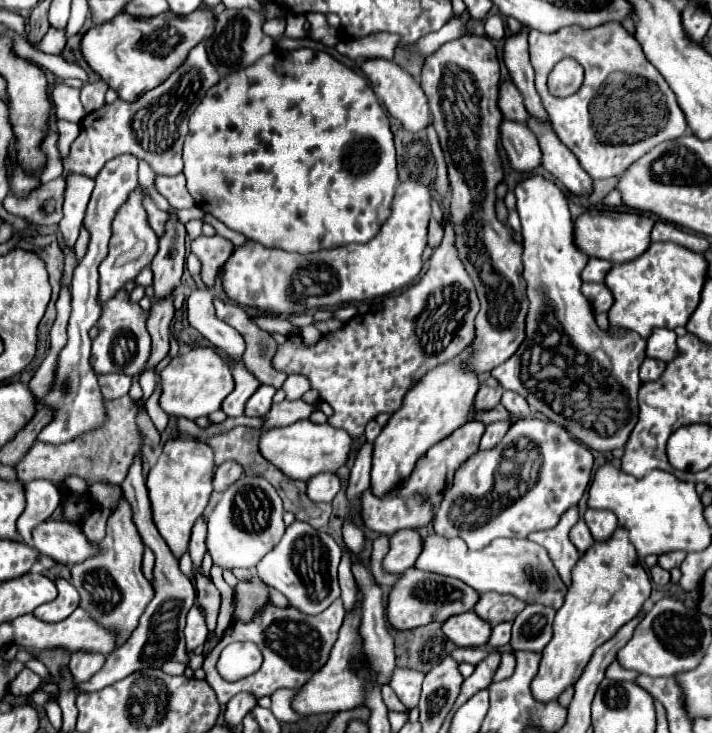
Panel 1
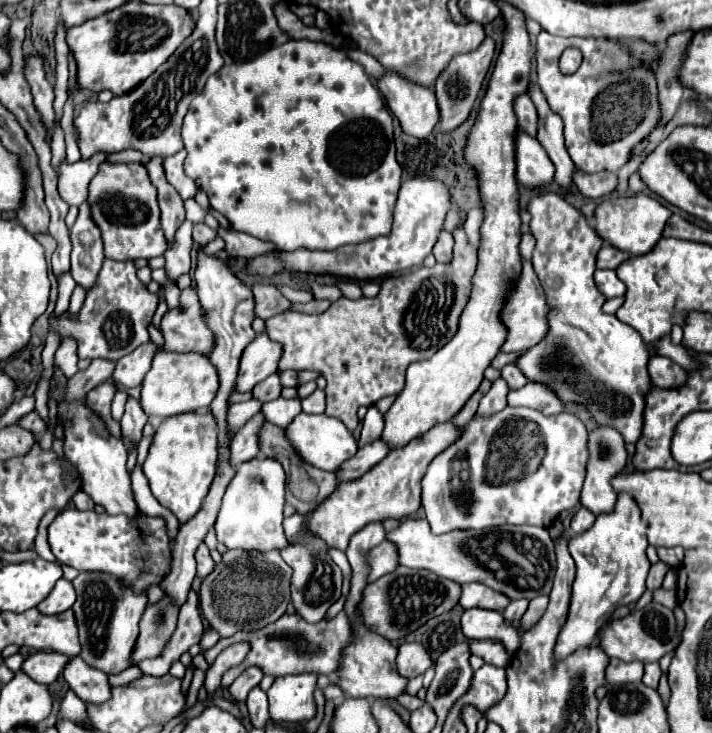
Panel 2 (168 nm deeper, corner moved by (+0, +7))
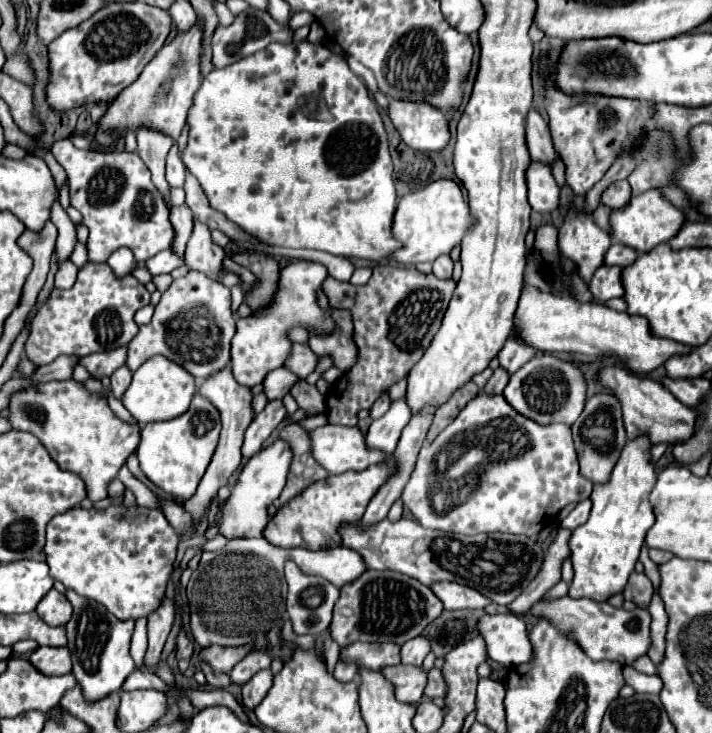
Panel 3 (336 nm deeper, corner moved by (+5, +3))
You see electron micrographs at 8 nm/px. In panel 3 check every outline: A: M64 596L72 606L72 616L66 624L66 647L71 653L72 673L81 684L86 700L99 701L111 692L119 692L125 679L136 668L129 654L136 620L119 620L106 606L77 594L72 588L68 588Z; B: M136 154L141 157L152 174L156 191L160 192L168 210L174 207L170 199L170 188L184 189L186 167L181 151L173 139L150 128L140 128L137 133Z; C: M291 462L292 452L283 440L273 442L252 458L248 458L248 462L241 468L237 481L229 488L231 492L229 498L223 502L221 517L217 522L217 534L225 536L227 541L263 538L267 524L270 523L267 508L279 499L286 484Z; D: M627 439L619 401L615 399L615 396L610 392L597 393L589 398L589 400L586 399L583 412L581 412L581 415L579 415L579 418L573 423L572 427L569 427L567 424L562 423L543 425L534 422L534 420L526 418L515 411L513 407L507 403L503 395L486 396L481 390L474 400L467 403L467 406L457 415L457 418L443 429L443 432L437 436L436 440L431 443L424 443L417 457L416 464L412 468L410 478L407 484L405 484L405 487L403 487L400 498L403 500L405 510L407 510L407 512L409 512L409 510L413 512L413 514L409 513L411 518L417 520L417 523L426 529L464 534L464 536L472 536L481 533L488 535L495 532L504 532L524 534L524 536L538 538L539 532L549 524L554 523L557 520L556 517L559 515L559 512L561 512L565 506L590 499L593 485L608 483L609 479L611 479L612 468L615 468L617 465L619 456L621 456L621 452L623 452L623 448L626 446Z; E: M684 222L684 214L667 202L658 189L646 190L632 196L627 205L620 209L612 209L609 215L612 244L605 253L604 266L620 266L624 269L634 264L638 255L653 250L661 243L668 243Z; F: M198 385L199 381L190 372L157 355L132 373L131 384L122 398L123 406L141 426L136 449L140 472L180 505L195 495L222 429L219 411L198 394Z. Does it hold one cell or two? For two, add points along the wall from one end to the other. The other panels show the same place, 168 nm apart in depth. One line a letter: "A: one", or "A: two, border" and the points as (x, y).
A: one
B: two, border (173, 142), (165, 159), (165, 179), (170, 187)
C: one
D: two, border (572, 427), (571, 437), (577, 457), (579, 473), (592, 485)
E: two, border (612, 243), (622, 243), (632, 248), (638, 254)
F: two, border (197, 394), (190, 401), (189, 407), (181, 415), (163, 421), (144, 423), (141, 426)

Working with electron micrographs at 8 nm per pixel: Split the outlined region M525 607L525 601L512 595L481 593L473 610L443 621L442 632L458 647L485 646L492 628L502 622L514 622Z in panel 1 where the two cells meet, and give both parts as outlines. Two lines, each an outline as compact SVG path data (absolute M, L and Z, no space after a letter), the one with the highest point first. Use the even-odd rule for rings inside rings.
M487 592L480 594L473 611L494 628L502 622L514 622L525 607L527 607L525 601L512 595Z
M473 610L454 615L443 621L442 632L458 647L485 646L492 632L488 621Z

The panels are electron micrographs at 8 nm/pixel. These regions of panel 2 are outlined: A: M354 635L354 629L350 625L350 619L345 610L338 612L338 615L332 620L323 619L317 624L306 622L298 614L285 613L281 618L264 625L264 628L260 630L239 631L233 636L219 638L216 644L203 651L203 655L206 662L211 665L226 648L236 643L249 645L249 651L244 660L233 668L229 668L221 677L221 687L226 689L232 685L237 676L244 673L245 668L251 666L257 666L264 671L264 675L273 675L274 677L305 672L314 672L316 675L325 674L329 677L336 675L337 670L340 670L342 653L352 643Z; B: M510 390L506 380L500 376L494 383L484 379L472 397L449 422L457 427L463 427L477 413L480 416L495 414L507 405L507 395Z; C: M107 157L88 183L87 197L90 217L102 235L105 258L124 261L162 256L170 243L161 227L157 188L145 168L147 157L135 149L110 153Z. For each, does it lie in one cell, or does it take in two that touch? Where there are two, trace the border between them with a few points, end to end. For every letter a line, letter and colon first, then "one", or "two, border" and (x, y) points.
A: one
B: two, border (493, 383), (479, 400), (477, 412)
C: two, border (107, 160), (115, 162), (139, 161), (144, 163)

